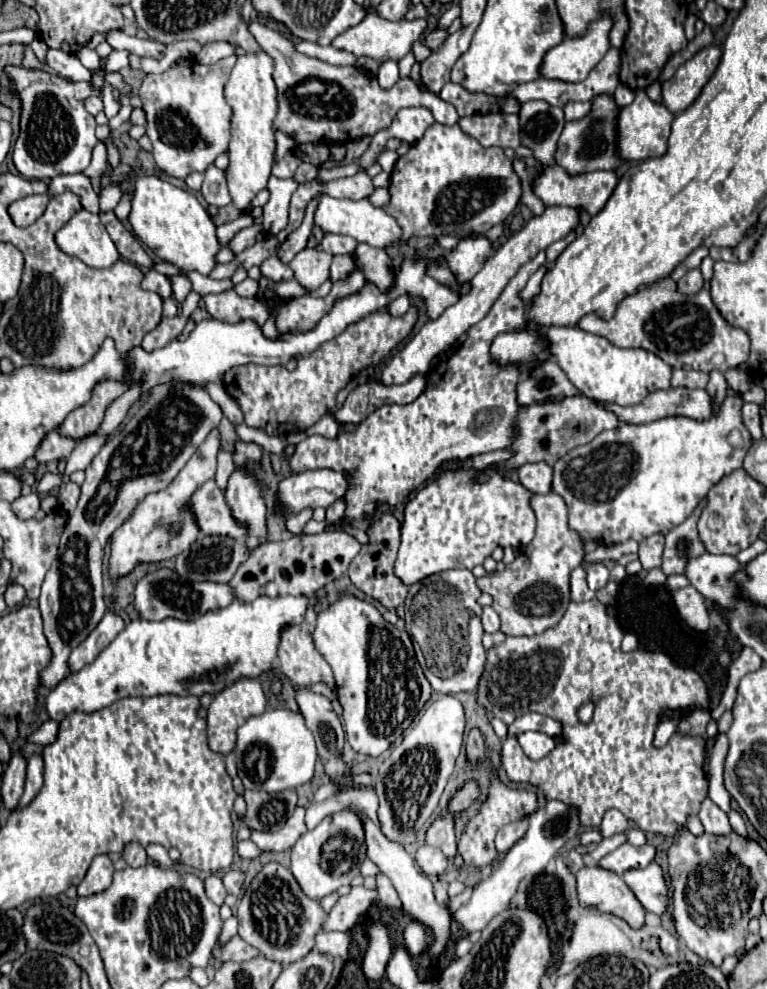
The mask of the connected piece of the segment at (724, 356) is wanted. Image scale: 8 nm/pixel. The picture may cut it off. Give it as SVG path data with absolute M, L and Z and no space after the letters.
M664 278L662 282L654 284L654 286L642 286L634 296L624 298L618 308L614 318L610 320L602 320L596 314L588 314L578 322L578 328L604 336L608 338L614 346L620 348L644 348L654 352L656 356L660 356L666 364L670 364L672 368L678 366L688 366L692 370L702 370L702 372L710 372L710 370L730 370L736 368L740 370L740 366L748 360L748 352L750 352L750 338L748 334L744 334L744 330L728 326L728 322L724 322L724 316L720 314L720 310L716 310L716 304L712 302L708 290L700 290L694 296L686 296L682 292L678 292L676 282L672 278Z

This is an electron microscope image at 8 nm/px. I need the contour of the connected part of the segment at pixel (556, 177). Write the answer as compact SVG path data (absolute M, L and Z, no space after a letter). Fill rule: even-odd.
M554 164L554 166L540 166L536 170L532 190L544 202L544 206L570 206L570 208L578 208L594 216L604 208L606 200L610 198L612 190L616 188L616 182L618 180L614 172L598 170L598 172L584 172L584 174L570 176L562 166Z

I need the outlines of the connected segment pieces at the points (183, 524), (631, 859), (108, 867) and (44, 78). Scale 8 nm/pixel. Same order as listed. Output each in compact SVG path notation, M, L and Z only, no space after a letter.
M214 428L168 488L156 494L148 494L144 500L138 502L128 522L124 522L110 538L108 572L112 580L128 576L142 562L164 562L176 558L180 552L188 550L192 542L196 542L200 526L196 526L196 518L192 518L192 510L188 510L188 498L192 498L192 494L206 480L214 478L218 450L220 450L220 430Z
M622 844L620 848L616 848L614 852L610 852L608 856L604 856L598 866L624 874L626 870L632 868L646 868L656 856L656 848L652 844L644 844L644 846L632 846L632 844Z
M96 856L88 868L86 878L78 884L78 898L100 894L112 884L114 864L108 856Z
M4 66L4 76L8 82L12 82L12 94L20 98L22 108L20 108L20 134L14 144L12 160L18 172L30 180L50 180L60 174L72 174L72 172L82 172L90 164L92 148L96 146L96 122L94 116L86 112L84 100L90 96L98 96L100 90L92 86L92 82L76 82L58 74L52 74L44 68L24 68L24 66Z

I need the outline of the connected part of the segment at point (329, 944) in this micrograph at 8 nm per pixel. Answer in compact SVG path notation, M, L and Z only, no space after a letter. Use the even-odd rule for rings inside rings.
M320 932L316 936L316 950L326 956L348 956L348 934L346 932Z

